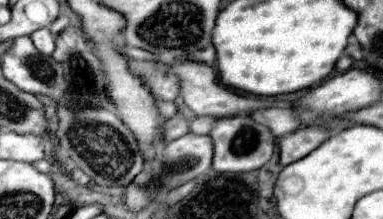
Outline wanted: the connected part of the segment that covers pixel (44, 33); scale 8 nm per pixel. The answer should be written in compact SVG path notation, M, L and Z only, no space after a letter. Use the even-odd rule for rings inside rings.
M41 28L39 32L33 32L31 38L33 38L35 48L37 48L41 54L45 54L45 56L51 56L51 54L53 54L53 50L55 50L55 38L53 38L53 34L49 32L49 28Z

